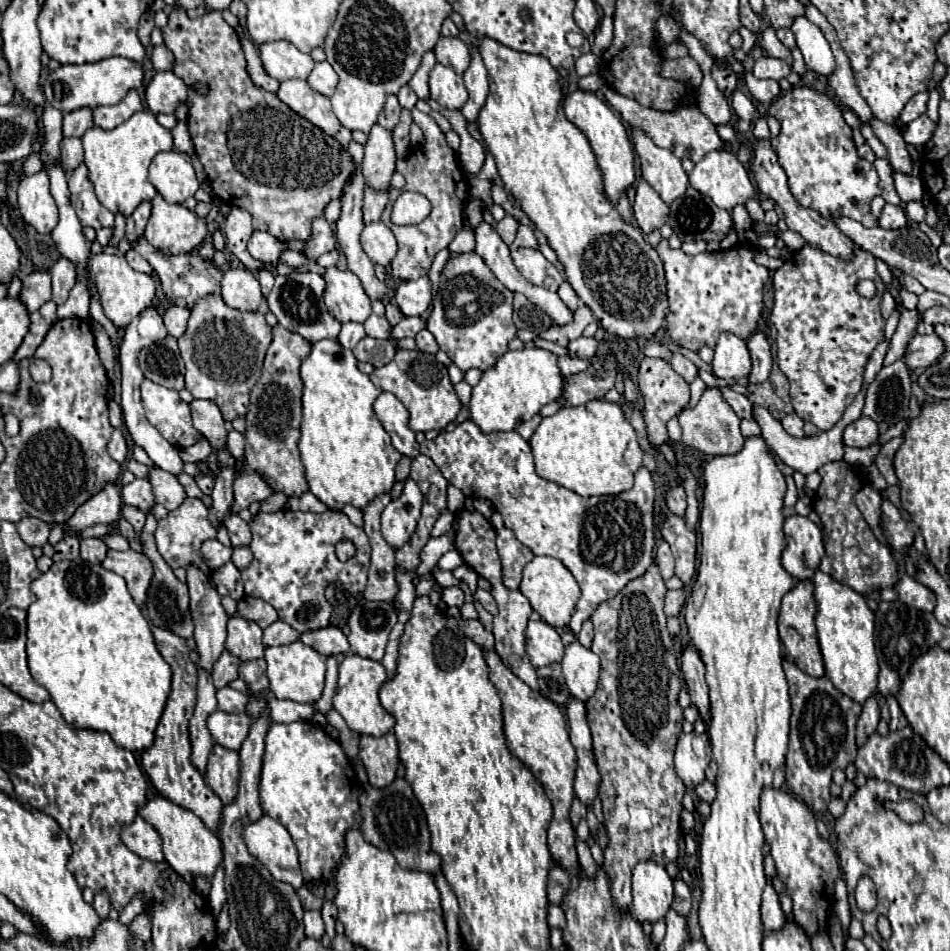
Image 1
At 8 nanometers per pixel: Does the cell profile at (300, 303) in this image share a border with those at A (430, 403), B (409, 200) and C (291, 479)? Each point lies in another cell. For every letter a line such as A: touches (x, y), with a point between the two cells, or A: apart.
A: apart
B: apart
C: touches (295, 332)

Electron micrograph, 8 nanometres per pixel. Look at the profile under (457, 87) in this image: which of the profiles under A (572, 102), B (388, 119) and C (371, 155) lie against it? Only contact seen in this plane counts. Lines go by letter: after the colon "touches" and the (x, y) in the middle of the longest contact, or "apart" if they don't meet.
A: apart
B: apart
C: apart

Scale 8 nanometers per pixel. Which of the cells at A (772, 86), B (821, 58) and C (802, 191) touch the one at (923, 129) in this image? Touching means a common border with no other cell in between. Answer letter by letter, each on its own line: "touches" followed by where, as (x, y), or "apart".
A: apart
B: apart
C: apart

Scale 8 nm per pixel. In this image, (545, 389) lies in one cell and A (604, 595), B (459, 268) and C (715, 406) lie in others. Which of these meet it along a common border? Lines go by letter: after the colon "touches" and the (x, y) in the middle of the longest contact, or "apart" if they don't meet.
A: touches (488, 432)
B: touches (495, 362)
C: apart

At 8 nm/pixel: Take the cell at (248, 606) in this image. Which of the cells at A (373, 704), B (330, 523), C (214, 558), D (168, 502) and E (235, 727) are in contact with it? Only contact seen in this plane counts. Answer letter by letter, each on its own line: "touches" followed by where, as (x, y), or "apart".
A: apart
B: touches (266, 602)
C: apart
D: apart
E: apart

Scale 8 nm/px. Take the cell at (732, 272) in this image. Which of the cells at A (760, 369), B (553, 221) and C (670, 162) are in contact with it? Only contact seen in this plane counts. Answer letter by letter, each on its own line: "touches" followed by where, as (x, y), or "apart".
A: touches (751, 332)
B: touches (665, 286)
C: apart

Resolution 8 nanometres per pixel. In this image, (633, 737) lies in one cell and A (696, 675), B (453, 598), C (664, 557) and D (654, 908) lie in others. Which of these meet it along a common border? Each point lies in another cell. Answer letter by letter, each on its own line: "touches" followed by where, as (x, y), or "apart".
A: touches (681, 670)
B: apart
C: touches (659, 571)
D: touches (631, 876)

